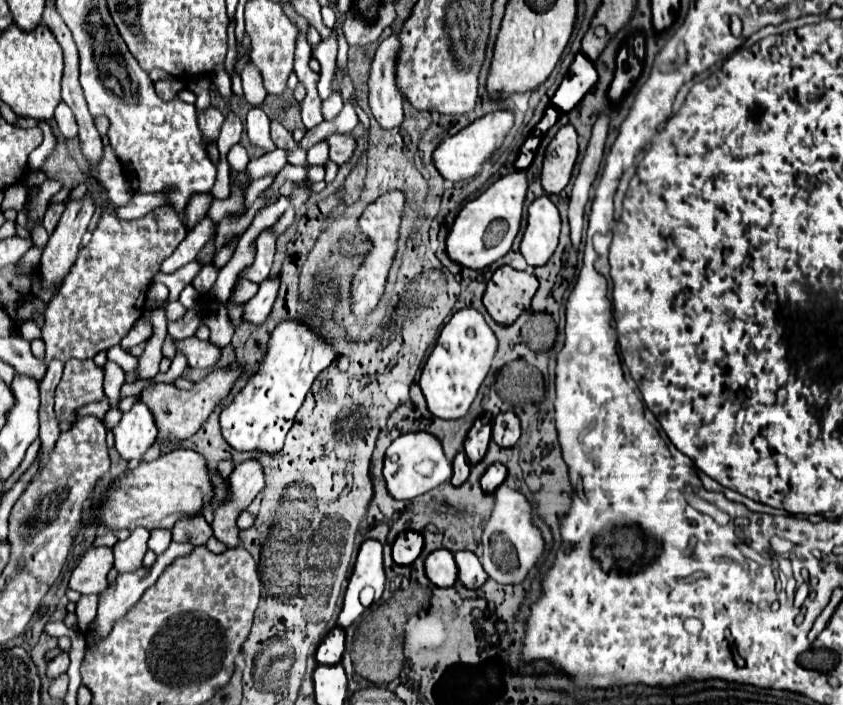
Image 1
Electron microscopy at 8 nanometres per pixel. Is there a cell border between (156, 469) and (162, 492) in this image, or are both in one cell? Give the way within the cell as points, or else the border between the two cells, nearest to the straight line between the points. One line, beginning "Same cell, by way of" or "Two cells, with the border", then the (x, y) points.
Same cell, by way of (162, 481)

